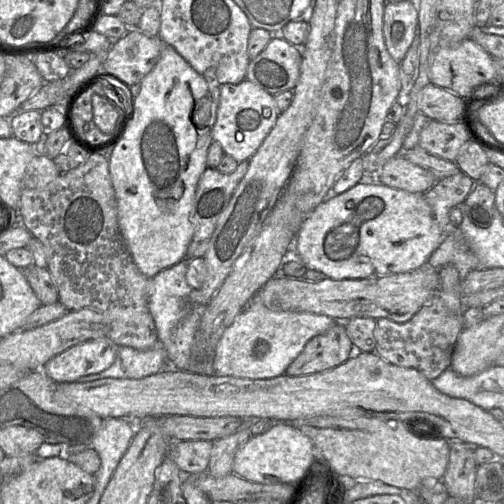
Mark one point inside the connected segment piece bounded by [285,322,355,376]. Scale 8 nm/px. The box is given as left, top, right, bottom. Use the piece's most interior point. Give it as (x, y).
(332, 348)

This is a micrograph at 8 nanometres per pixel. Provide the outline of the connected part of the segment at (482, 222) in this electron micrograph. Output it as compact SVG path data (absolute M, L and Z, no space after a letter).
M477 182L459 207L463 216L467 216L473 225L486 228L492 223L495 211L498 211L495 206L495 191Z

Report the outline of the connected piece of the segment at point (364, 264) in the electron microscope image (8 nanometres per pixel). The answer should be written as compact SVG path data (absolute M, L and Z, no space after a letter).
M365 179L347 191L316 206L302 222L294 237L294 252L308 269L318 270L327 278L367 279L405 273L427 265L431 254L443 241L424 193L391 188L376 179Z

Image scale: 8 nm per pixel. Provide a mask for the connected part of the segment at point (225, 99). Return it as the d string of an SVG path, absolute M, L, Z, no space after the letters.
M244 79L238 84L222 84L219 87L220 97L216 113L216 121L212 129L212 138L218 142L226 155L238 163L248 161L274 127L279 116L274 97L253 82Z

